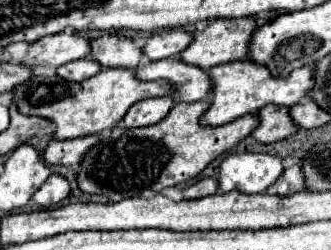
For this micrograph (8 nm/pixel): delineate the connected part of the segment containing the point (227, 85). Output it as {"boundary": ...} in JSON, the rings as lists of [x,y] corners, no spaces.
{"boundary":[[[237,60],[227,62],[211,68],[209,72],[213,80],[213,92],[211,92],[211,108],[201,118],[201,124],[207,126],[221,126],[227,122],[233,122],[245,114],[259,112],[265,104],[281,104],[281,106],[293,106],[301,102],[307,92],[313,88],[315,80],[315,66],[309,68],[297,68],[287,78],[275,78],[271,76],[269,68],[261,68],[261,64],[253,64],[253,60]]]}

